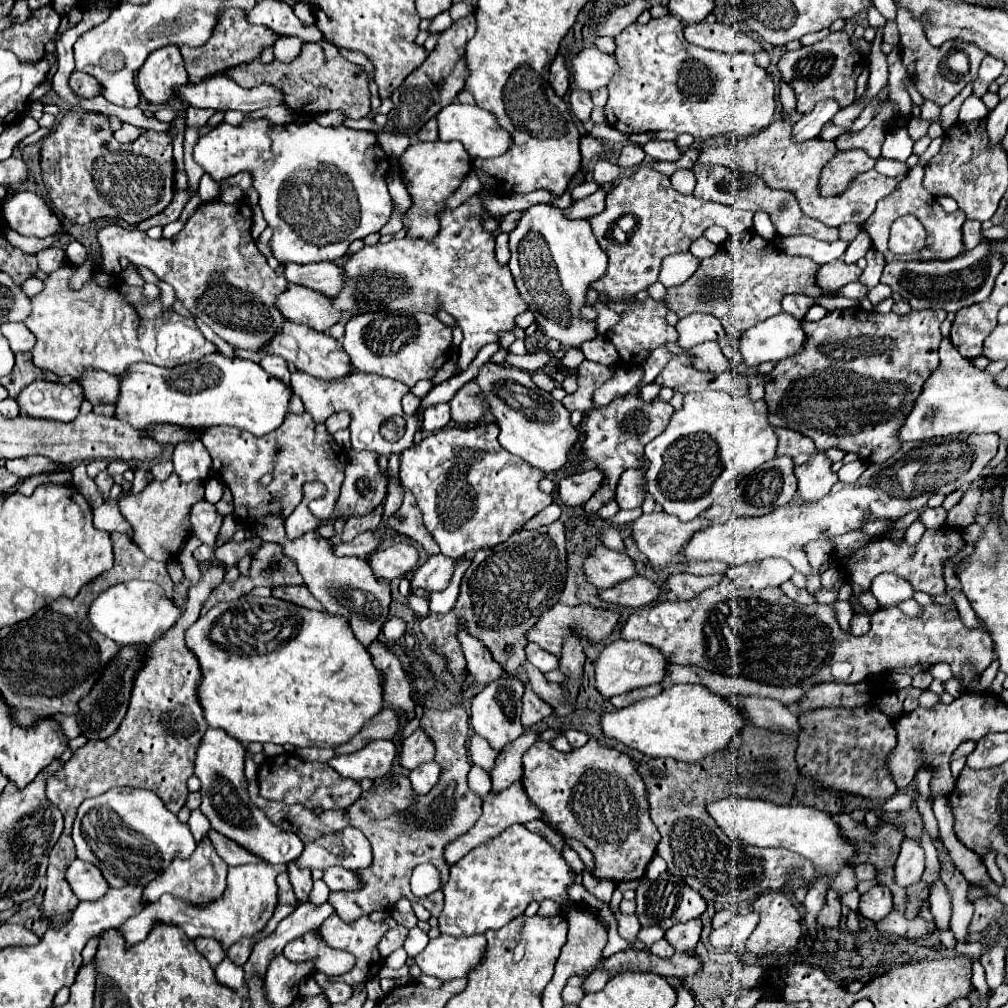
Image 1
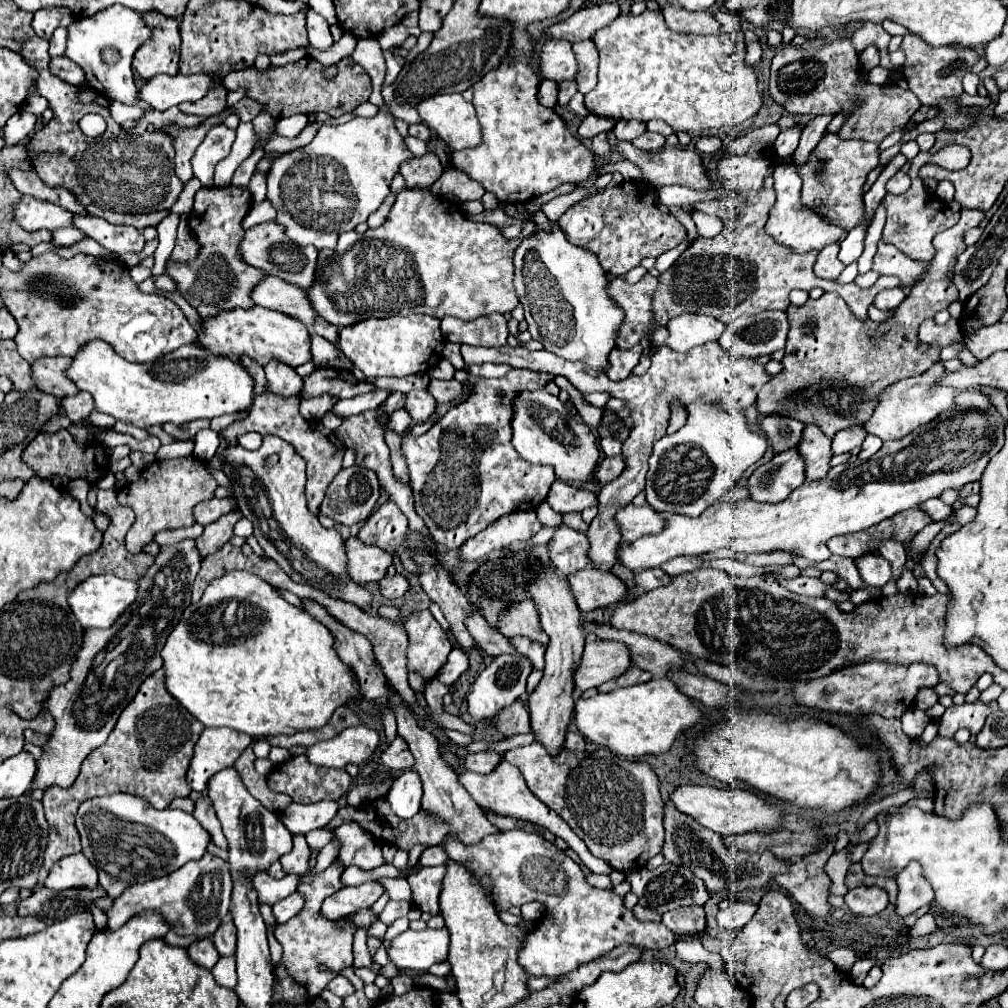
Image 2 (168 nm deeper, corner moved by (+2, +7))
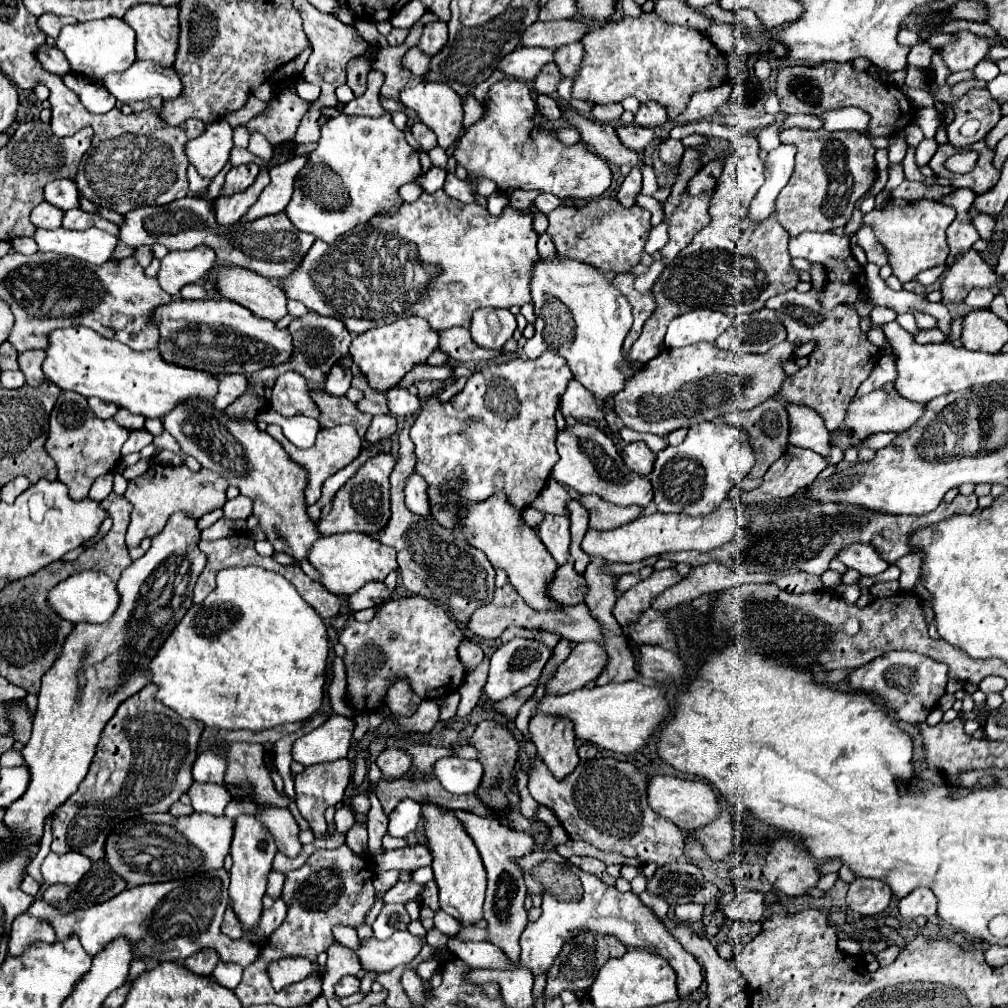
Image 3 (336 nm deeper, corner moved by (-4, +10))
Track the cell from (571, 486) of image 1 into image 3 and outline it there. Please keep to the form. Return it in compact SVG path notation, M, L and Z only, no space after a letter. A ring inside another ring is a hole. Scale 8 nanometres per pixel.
M632 442L620 448L620 456L624 458L626 466L640 474L650 474L654 468L654 454L644 442Z

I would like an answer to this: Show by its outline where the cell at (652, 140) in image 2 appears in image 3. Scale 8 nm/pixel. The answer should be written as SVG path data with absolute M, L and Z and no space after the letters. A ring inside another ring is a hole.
M620 124L616 126L616 134L620 138L620 142L626 146L626 148L632 148L634 152L638 150L644 150L644 146L648 142L652 142L654 138L654 132L650 128L642 128L642 126L636 126L636 124Z

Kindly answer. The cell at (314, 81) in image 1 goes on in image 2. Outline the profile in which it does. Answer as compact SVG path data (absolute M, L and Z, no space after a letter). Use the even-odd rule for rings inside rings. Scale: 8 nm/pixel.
M306 57L296 61L296 63L288 63L284 67L268 67L266 71L258 71L254 65L246 67L242 71L234 71L230 75L226 75L224 83L226 89L246 89L246 95L258 103L264 103L268 109L268 113L272 113L276 119L282 117L290 117L294 113L304 113L304 115L312 115L318 111L324 111L332 117L340 117L344 113L350 113L352 109L356 109L358 105L366 103L370 99L372 87L370 87L370 77L368 73L360 67L354 65L354 61L342 59L338 65L338 73L336 77L328 79L324 75L324 65L318 63L316 59Z

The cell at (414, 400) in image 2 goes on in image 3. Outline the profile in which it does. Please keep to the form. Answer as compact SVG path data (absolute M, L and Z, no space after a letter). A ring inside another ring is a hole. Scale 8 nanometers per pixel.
M392 388L386 392L386 402L390 408L390 414L396 418L406 418L414 416L420 410L420 400L418 396L410 394L406 388Z

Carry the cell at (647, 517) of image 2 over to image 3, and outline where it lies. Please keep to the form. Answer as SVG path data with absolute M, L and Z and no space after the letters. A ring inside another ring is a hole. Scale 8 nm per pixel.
M580 496L576 498L590 516L588 528L594 530L610 530L618 528L620 524L628 524L628 520L634 520L636 516L642 514L642 508L632 508L632 506L616 506L608 504L604 500L596 500L596 496Z

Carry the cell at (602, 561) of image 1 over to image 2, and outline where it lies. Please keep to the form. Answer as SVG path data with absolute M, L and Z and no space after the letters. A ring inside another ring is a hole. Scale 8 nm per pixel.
M560 525L548 547L550 547L552 563L558 569L562 569L566 575L574 575L584 567L594 567L594 561L588 555L590 541L580 531Z

